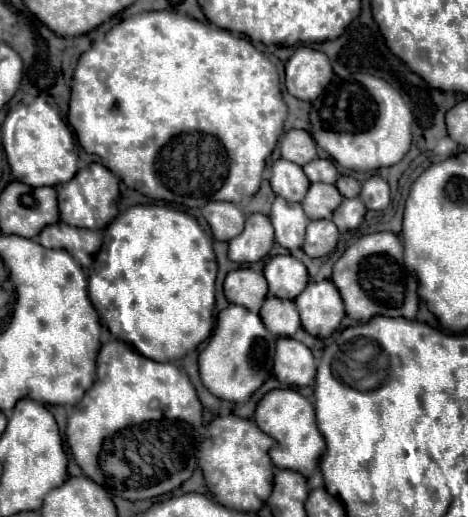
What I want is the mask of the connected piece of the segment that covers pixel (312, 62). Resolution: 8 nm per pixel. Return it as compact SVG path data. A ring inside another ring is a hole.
M299 46L285 64L285 88L299 100L313 102L331 82L333 68L327 54Z

